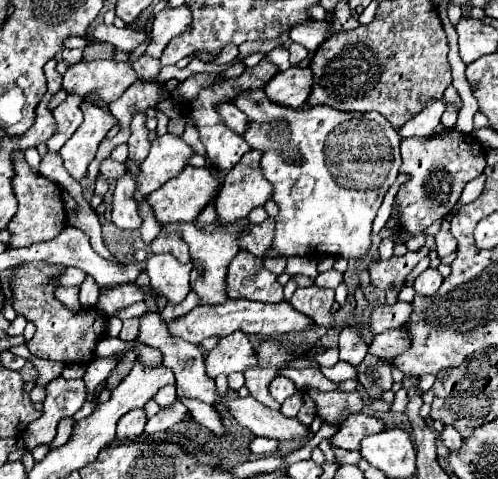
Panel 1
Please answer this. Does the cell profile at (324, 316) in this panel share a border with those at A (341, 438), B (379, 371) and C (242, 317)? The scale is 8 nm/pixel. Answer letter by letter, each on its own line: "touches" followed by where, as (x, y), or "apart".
A: apart
B: apart
C: touches (301, 312)

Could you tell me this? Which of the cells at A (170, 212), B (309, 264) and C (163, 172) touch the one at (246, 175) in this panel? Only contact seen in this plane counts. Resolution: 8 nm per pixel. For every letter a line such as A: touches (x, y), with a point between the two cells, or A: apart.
A: touches (219, 187)
B: apart
C: apart

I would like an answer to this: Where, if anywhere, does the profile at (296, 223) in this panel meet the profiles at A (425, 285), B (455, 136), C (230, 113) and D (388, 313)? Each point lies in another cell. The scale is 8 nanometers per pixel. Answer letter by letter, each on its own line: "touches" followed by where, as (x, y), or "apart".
A: apart
B: touches (400, 155)
C: touches (241, 112)
D: apart

